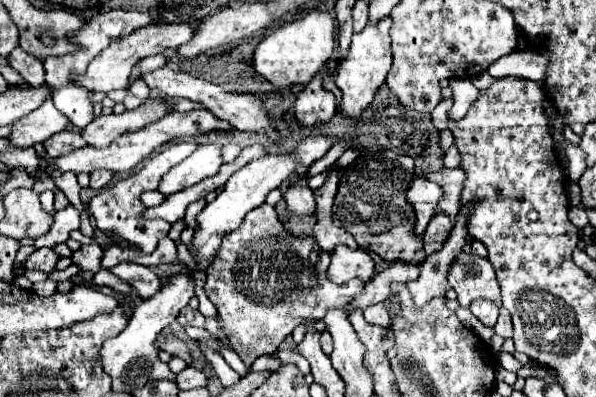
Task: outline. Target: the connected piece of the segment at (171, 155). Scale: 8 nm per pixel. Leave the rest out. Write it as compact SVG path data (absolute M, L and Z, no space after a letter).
M177 142L177 144L169 144L167 148L163 148L161 152L153 154L149 160L147 160L147 166L139 168L135 174L131 174L129 178L125 180L119 180L115 182L113 186L101 190L89 204L91 208L91 214L95 218L95 226L100 231L107 232L111 236L117 236L117 238L123 238L127 240L129 244L133 246L139 246L145 254L151 254L155 248L157 248L157 242L161 238L167 236L171 224L165 222L165 220L143 220L141 218L141 210L145 210L145 206L141 204L139 196L141 192L145 190L157 190L161 178L165 172L169 172L169 168L173 168L177 162L185 160L193 150L197 148L195 142Z

